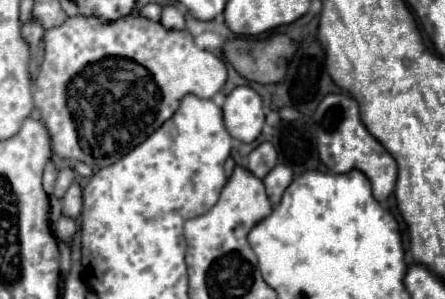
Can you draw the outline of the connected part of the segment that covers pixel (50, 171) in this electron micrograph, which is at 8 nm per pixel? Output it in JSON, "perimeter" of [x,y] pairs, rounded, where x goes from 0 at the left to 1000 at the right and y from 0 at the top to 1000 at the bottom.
{"perimeter":[[[110,538],[106,559],[101,559],[101,585],[97,585],[97,632],[101,632],[110,652],[119,645],[124,599],[128,599],[128,559],[124,559],[119,538]]]}

